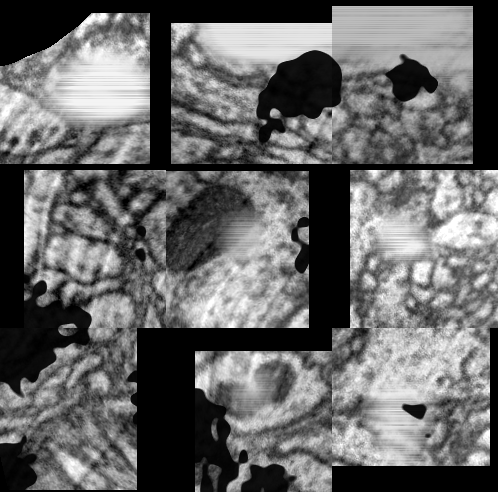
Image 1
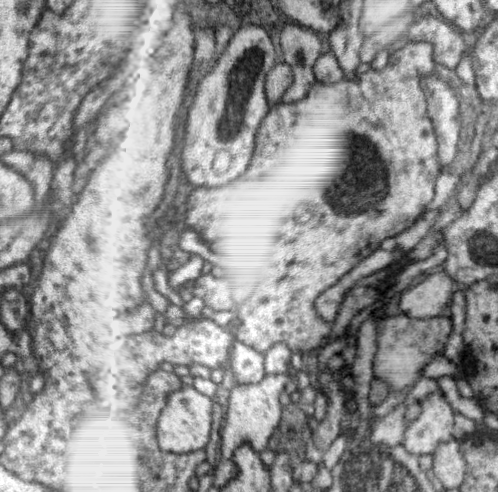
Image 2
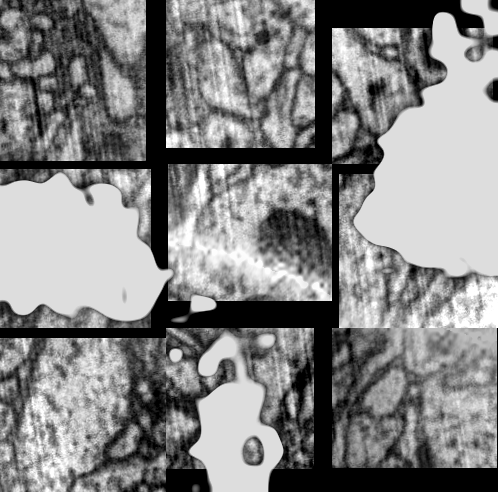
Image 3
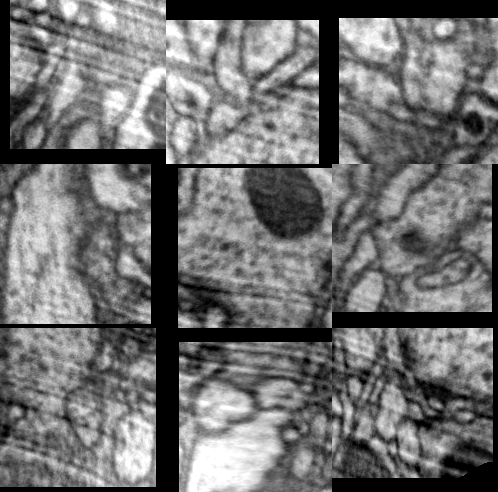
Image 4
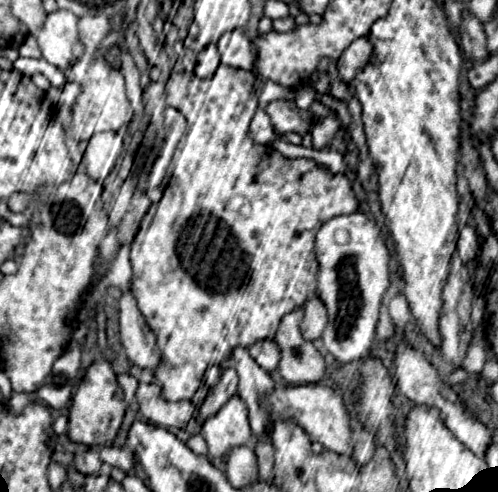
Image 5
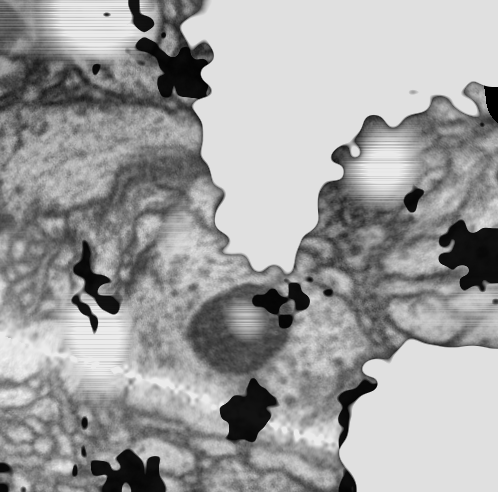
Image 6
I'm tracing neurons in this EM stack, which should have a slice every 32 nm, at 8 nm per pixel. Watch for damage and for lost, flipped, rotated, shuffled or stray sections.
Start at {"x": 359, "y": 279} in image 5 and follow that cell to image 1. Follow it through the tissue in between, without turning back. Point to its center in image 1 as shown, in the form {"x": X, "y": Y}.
{"x": 275, "y": 388}

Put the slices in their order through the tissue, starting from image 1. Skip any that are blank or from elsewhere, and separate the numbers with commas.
1, 6, 4, 3, 2, 5

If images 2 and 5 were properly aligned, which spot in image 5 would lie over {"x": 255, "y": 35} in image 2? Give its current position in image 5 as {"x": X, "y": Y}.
{"x": 352, "y": 349}

